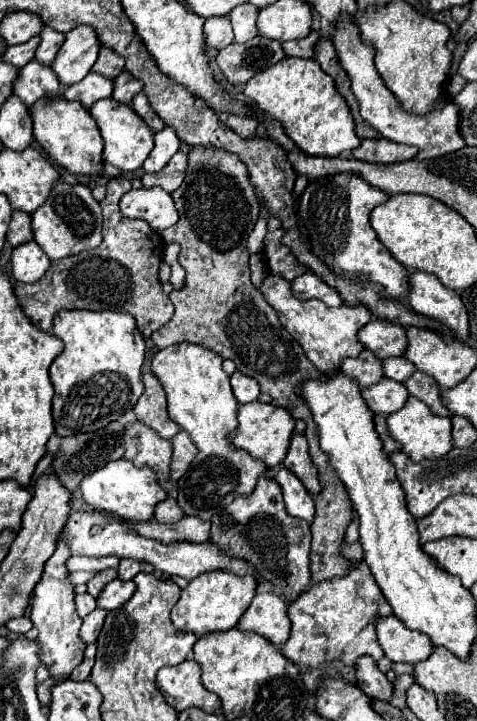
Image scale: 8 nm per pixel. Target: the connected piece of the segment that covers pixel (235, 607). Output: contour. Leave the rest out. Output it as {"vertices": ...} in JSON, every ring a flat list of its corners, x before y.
{"vertices":[[212,570,204,572,198,578,194,578,184,590,178,600,178,604,172,610,172,622,178,630,194,632,198,638,206,636,210,632,222,632,230,630,238,624,240,616,246,612,250,606,254,594,256,594,258,580,250,574,238,576,234,572,226,570]]}

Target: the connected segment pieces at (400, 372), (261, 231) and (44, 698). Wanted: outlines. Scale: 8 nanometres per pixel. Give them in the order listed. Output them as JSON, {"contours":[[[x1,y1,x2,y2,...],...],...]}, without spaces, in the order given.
{"contours":[[[400,356,400,358,386,358,386,360,382,360,382,364,384,364,384,376,392,378,396,382,404,382,416,372,414,364,410,364,410,360,406,360,404,356]],[[258,218,254,230,252,230,250,238,248,238,248,252,250,252,250,254,258,254,258,252,262,250,262,246,264,246,264,236,266,236,266,222,268,222,266,218]],[[48,676,42,684,38,684,36,686,36,692,38,692,38,700,42,702,42,704,48,704,50,702,50,688,54,686,54,684,58,684,58,682,62,682,62,678,52,678,52,676]]]}

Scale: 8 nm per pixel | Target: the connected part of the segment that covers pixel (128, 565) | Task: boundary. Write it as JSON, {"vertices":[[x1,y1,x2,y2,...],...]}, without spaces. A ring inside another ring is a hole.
{"vertices":[[126,558,120,562,120,568,118,568,118,578,122,580,132,580,138,572,146,572,150,570,142,560,132,560,132,558]]}

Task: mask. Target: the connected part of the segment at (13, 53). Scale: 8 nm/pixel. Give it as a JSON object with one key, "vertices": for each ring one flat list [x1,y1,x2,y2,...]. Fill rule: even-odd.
{"vertices":[[38,36,24,42,24,44,18,44,18,46,8,46,8,50,4,52,4,62,8,64,14,64,18,68,26,66,30,60,34,60,34,52,38,48]]}

